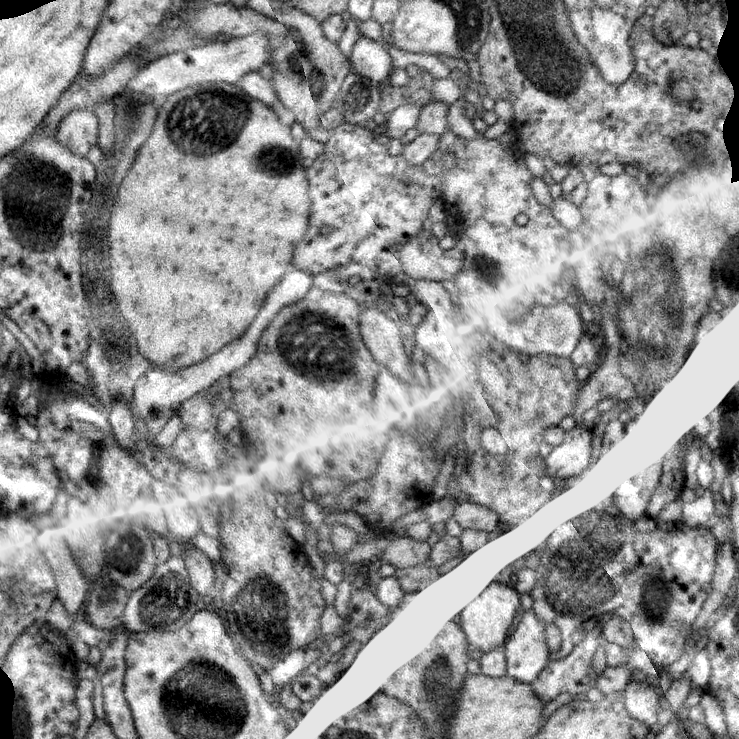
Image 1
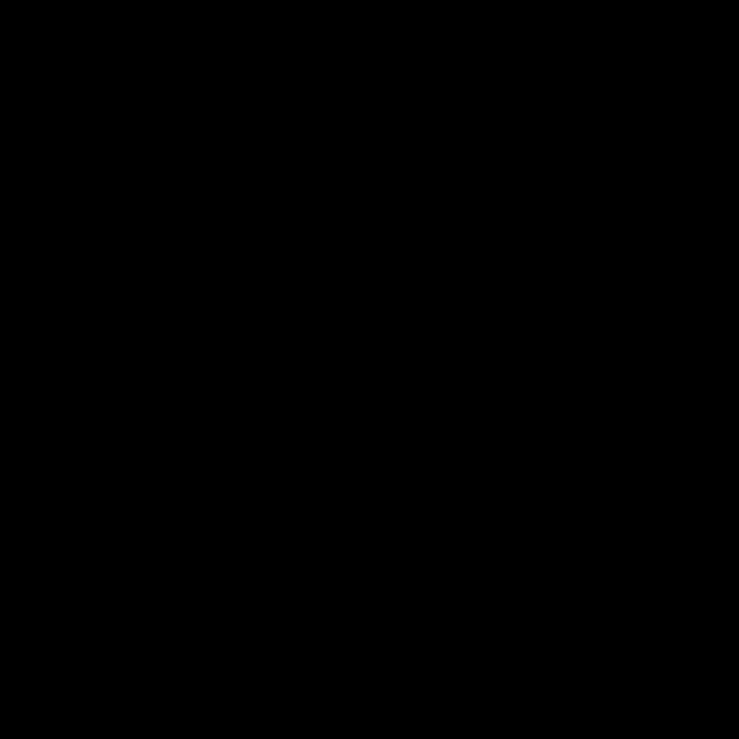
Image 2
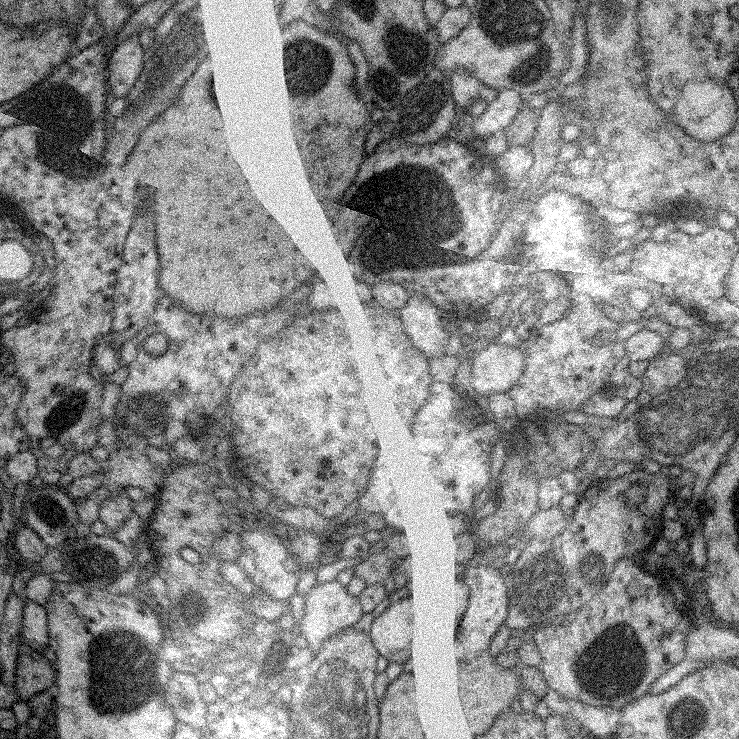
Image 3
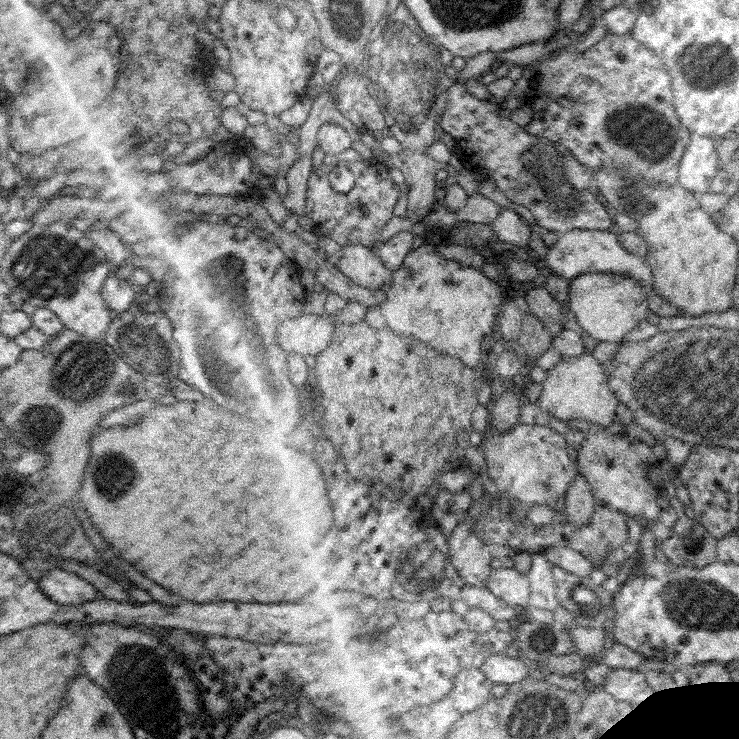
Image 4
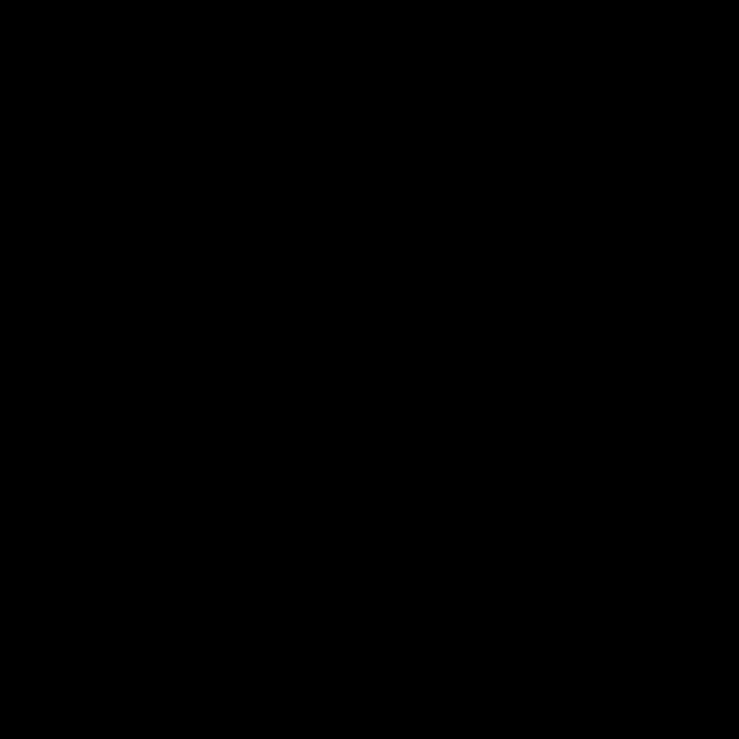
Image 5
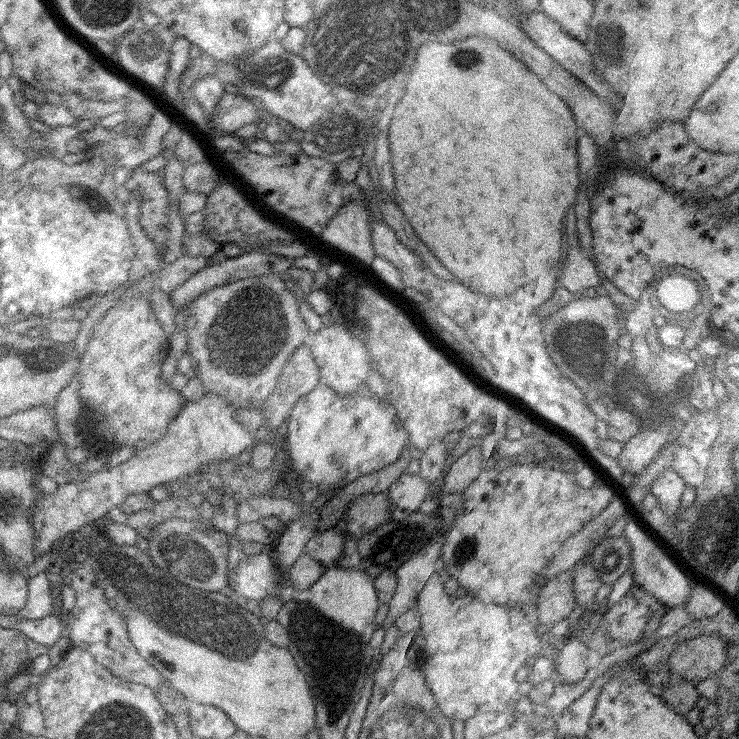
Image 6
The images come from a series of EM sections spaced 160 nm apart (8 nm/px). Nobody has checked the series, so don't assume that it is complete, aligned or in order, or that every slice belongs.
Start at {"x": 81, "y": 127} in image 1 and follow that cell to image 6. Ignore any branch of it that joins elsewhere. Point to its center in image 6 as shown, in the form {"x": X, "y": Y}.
{"x": 567, "y": 10}

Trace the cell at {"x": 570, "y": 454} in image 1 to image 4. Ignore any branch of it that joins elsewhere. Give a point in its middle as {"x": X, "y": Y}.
{"x": 512, "y": 228}

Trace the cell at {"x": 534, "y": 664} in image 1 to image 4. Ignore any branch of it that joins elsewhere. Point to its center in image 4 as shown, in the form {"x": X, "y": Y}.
{"x": 582, "y": 250}

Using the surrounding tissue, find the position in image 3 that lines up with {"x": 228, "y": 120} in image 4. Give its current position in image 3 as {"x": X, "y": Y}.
{"x": 622, "y": 225}

